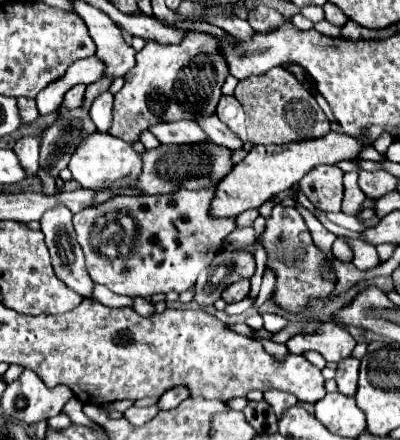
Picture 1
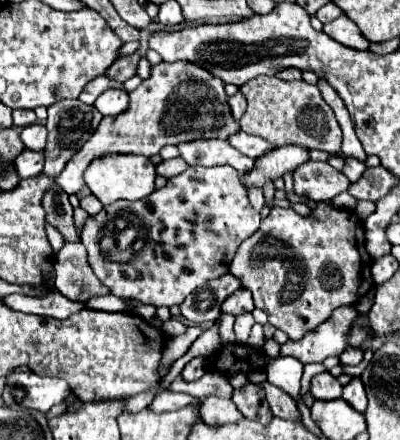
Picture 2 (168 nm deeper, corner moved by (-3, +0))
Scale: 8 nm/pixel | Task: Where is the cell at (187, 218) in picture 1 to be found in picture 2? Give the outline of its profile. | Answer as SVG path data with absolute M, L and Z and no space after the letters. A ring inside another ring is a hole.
M221 165L221 167L189 167L181 175L175 175L167 181L165 187L153 191L149 197L141 201L115 201L111 205L105 205L97 215L89 215L83 233L81 233L81 243L85 245L89 253L89 265L99 277L99 281L117 297L127 297L135 299L141 303L151 303L155 307L171 307L179 305L191 291L203 287L209 279L215 279L223 273L229 271L231 257L235 255L235 249L239 247L241 241L251 237L259 229L259 213L251 207L247 199L247 191L243 189L239 181L239 171L233 169L231 165ZM113 219L131 219L139 221L139 227L145 229L145 245L141 251L137 251L133 257L127 261L115 261L113 257L101 253L101 237L103 231L111 225L111 229L117 229L117 221L111 223Z

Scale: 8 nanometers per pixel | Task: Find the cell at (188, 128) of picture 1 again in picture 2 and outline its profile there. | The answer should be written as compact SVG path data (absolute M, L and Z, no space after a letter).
M221 139L187 141L187 143L179 143L177 149L187 165L203 165L203 167L231 165L241 175L253 165L251 157L245 157L243 153L239 153L227 141L221 141Z

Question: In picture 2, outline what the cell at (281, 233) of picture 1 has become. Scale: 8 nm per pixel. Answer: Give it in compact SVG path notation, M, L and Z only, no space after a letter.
M319 203L313 217L301 217L291 207L273 207L271 213L261 221L259 231L239 245L229 271L241 279L245 289L253 293L255 307L267 313L269 323L285 331L289 339L297 339L305 331L311 331L315 325L323 323L335 307L357 303L373 287L369 271L371 259L367 257L363 241L363 225L349 211Z

